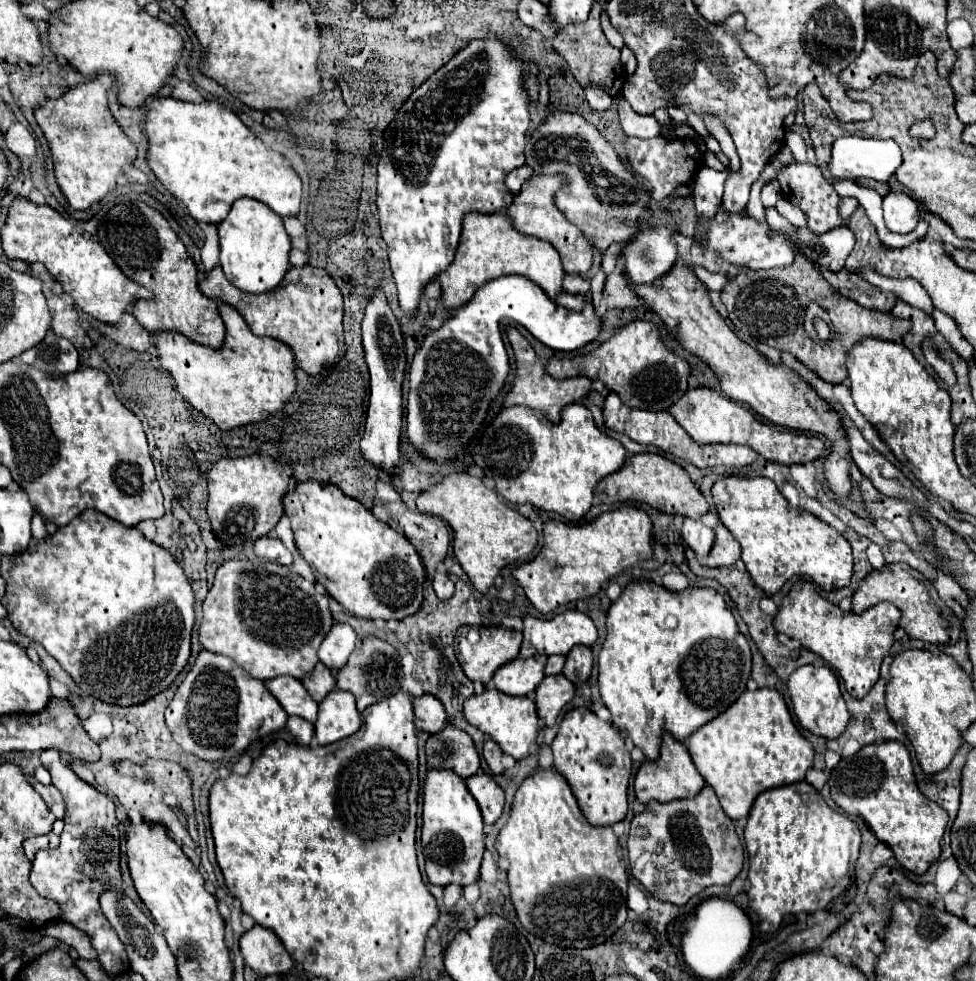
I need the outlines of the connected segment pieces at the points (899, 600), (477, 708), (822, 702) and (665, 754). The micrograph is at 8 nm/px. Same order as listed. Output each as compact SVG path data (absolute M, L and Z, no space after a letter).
M886 564L880 570L872 570L866 578L866 582L870 582L870 592L854 592L852 596L852 612L864 612L870 606L876 606L878 602L892 602L900 612L900 626L906 630L906 634L932 642L932 644L948 644L952 640L952 634L958 634L958 626L960 622L954 618L952 620L944 620L940 618L940 610L936 608L934 600L930 598L928 588L916 580L910 572L902 570L900 564Z
M484 690L482 694L472 694L464 702L464 718L468 724L476 726L494 742L498 742L504 754L510 754L516 760L526 758L530 754L532 744L536 742L538 714L530 696L508 696L500 690Z
M808 664L808 666L798 668L788 680L788 692L794 706L794 714L798 716L800 724L812 734L822 736L822 738L838 738L846 730L850 714L846 710L846 702L842 700L838 678L828 666L816 668Z
M668 732L662 736L662 746L660 746L660 758L658 760L646 760L634 778L634 790L636 790L636 798L646 804L648 800L658 800L658 802L670 802L676 798L692 798L694 794L698 794L704 788L704 778L700 776L700 772L696 770L688 748L676 740L674 736L670 736Z

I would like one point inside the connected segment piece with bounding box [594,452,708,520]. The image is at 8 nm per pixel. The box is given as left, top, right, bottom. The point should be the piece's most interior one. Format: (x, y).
(650, 478)

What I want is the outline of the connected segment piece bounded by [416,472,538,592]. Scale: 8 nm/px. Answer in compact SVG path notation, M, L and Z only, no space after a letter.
M466 472L448 474L438 484L420 492L416 506L420 512L440 516L450 524L454 530L454 554L478 592L486 592L504 566L526 560L538 540L530 520L508 508L496 490L486 488L480 478L474 478Z

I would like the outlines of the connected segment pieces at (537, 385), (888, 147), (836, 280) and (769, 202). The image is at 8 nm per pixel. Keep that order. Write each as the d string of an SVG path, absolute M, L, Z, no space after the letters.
M506 326L506 338L514 350L514 358L516 358L516 376L512 380L510 392L504 396L504 406L528 406L532 410L542 412L550 422L560 422L560 410L566 404L572 404L576 400L582 400L592 386L592 380L584 378L584 376L574 376L574 378L564 378L564 380L554 380L544 366L538 362L536 352L532 350L532 346L528 344L528 340L514 328L514 326Z
M844 136L832 144L832 160L828 164L830 176L836 180L856 180L856 178L872 178L876 182L888 182L894 170L900 166L902 154L900 146L892 140L872 140L860 136Z
M820 268L820 272L828 280L832 290L836 290L838 294L846 298L852 298L860 306L890 312L898 300L894 292L884 292L884 290L878 290L876 286L870 286L870 282L860 278L860 274L850 274L846 270L832 272L826 268Z
M776 179L764 184L761 190L761 200L765 207L774 207L776 202L782 198L782 191Z

